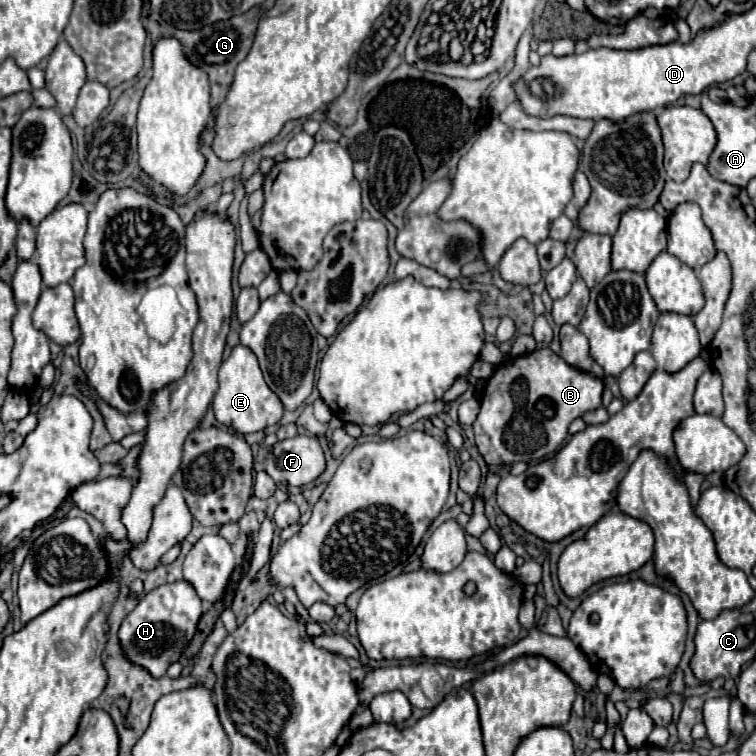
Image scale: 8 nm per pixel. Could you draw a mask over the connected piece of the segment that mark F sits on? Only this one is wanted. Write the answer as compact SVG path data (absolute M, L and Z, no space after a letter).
M296 436L282 440L266 458L266 472L276 484L306 486L312 484L326 468L320 442L312 436Z

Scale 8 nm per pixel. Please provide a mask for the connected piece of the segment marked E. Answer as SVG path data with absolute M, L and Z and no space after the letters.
M238 344L230 352L228 360L222 362L220 366L220 388L212 400L212 408L214 408L216 420L236 430L238 434L250 434L250 432L258 432L268 426L274 426L280 422L284 414L284 406L280 404L280 398L264 382L256 354L242 344Z

